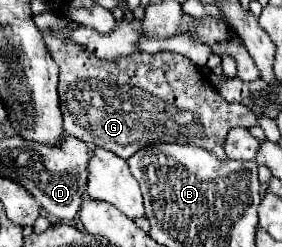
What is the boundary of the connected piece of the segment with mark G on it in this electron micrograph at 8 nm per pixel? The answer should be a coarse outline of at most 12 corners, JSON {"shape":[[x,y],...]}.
{"shape":[[43,32],[63,128],[129,158],[157,142],[227,160],[257,126],[173,52],[101,60]]}

